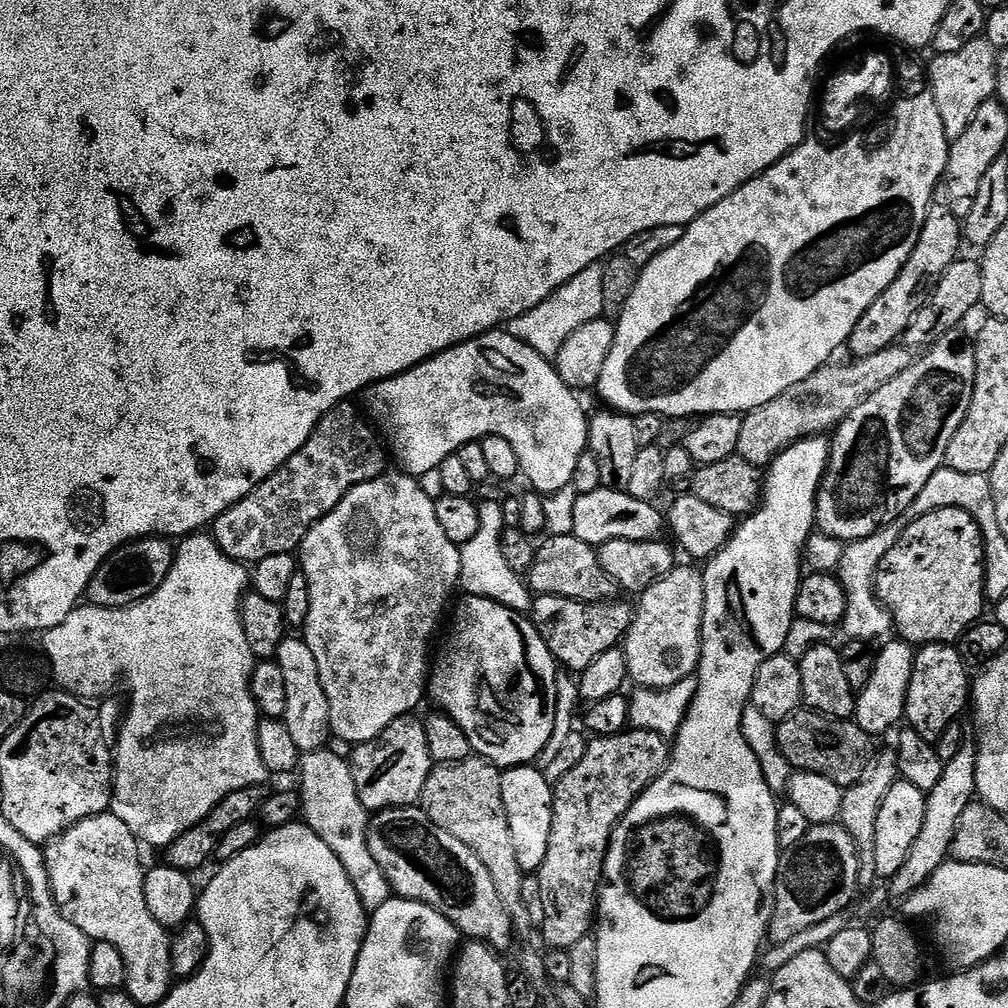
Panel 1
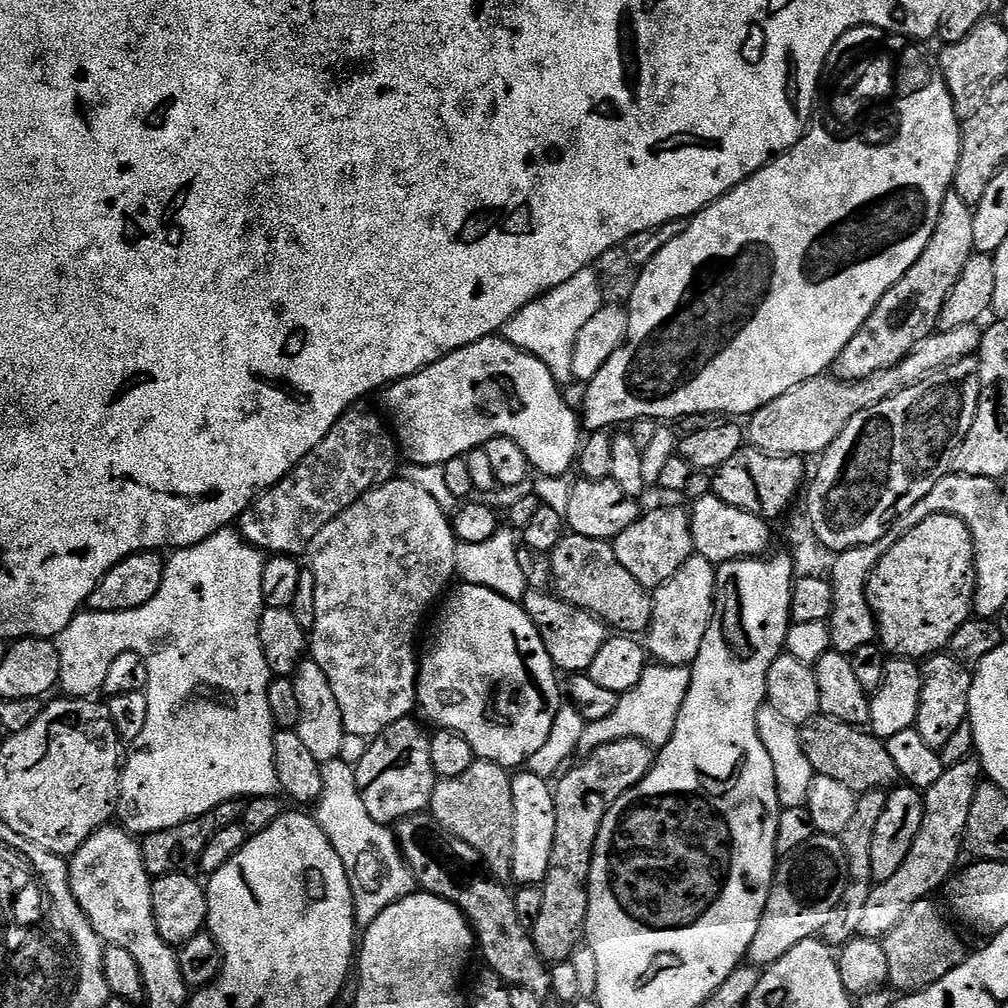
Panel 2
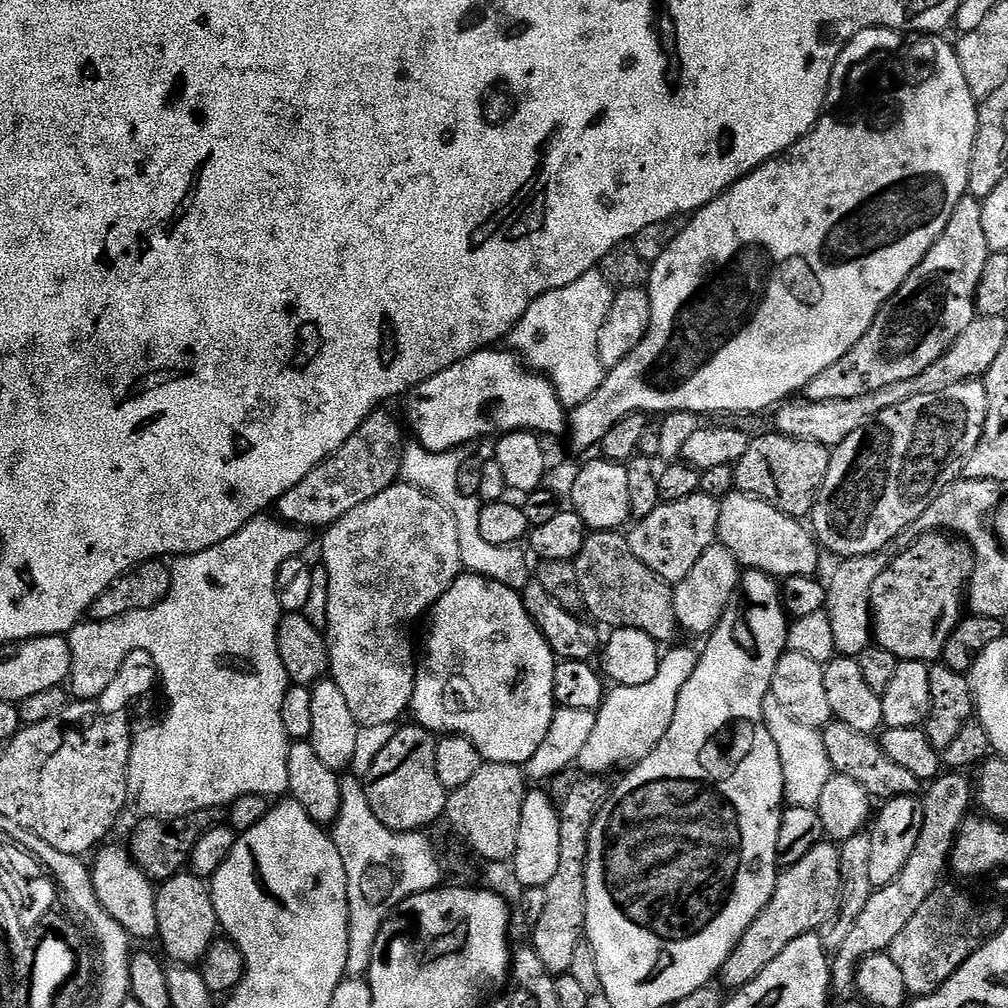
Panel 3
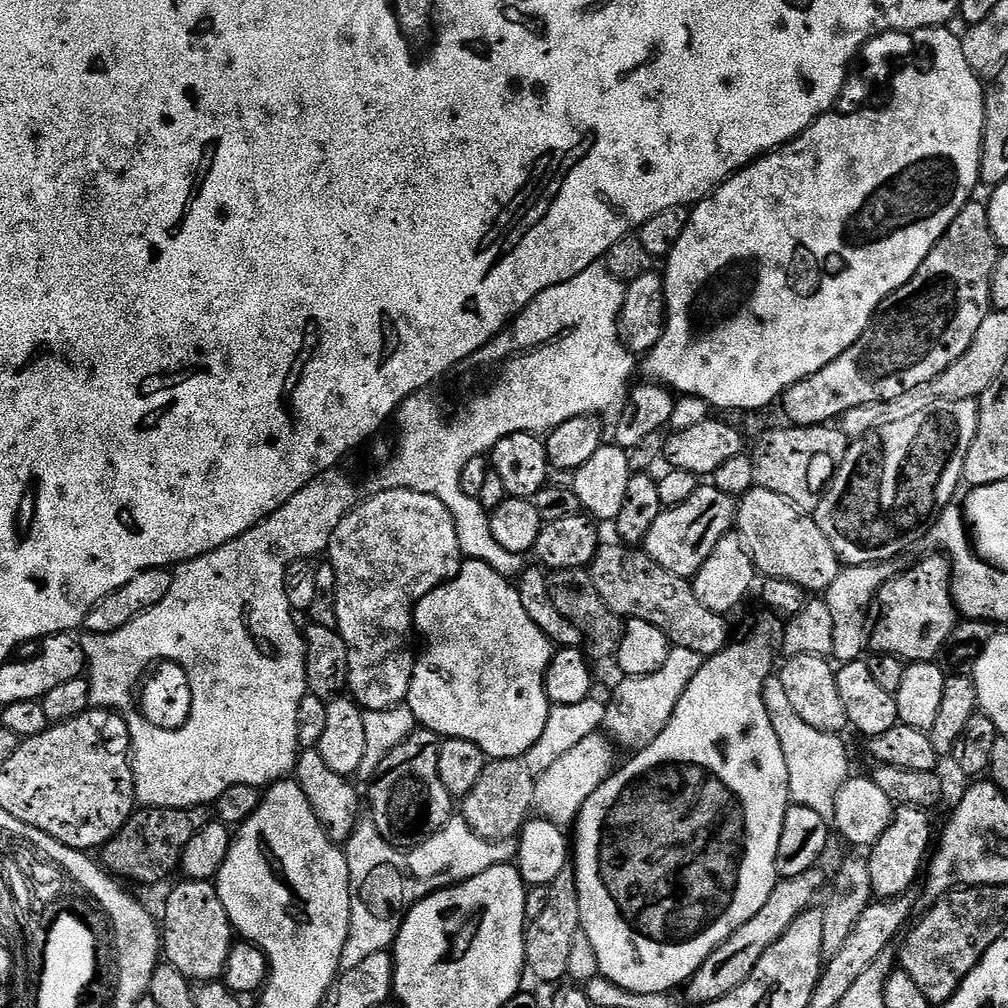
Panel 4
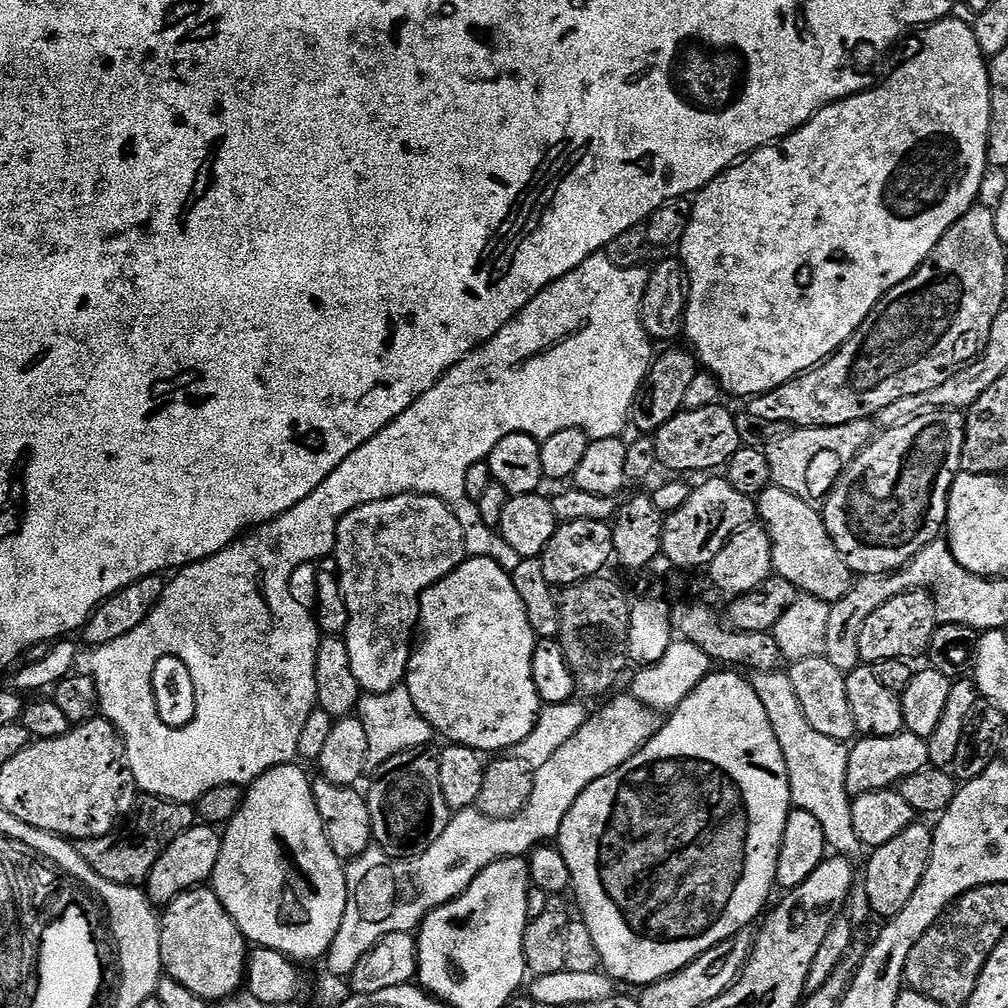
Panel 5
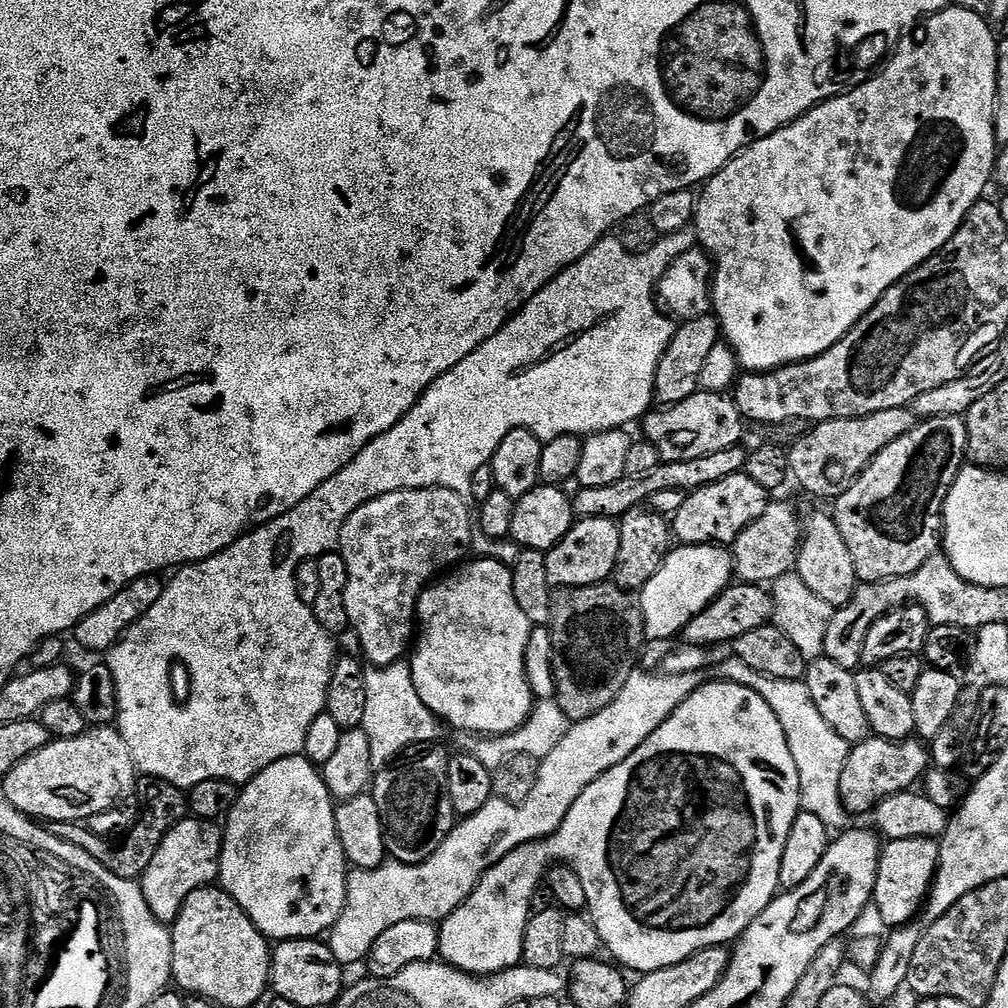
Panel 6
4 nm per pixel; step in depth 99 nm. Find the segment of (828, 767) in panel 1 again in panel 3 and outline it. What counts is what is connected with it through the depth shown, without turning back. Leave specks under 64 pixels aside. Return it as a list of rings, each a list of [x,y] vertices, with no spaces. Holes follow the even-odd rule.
[[[833,719],[831,724],[827,724],[822,729],[822,735],[826,754],[830,754],[833,773],[854,778],[854,782],[862,785],[869,796],[877,801],[893,800],[899,796],[916,796],[921,791],[922,781],[914,778],[913,772],[906,770],[900,763],[892,761],[886,750],[882,750],[879,739],[853,730],[846,726],[846,722],[838,719]]]

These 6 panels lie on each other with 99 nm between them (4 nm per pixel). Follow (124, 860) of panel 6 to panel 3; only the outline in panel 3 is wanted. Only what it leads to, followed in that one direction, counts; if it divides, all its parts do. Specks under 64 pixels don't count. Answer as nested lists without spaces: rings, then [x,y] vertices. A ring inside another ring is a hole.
[[[207,808],[201,812],[188,812],[185,816],[144,816],[132,832],[130,851],[132,859],[153,882],[163,882],[185,871],[192,859],[192,851],[205,832],[228,824],[228,809]]]

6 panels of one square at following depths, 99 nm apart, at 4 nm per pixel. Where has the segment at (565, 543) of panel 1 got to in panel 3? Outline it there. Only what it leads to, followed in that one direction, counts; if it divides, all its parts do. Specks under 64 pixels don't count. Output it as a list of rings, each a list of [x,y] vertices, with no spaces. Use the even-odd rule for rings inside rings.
[[[616,530],[585,535],[584,545],[574,563],[584,608],[593,621],[609,624],[612,630],[642,630],[658,642],[675,638],[678,625],[674,614],[673,585],[634,558],[627,535]]]

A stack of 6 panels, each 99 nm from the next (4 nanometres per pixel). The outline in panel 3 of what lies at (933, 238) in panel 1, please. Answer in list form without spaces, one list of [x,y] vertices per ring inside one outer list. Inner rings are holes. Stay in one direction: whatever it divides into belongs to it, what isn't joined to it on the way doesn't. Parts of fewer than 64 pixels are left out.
[[[966,194],[960,199],[958,206],[954,206],[954,214],[950,214],[950,222],[946,222],[946,230],[942,230],[942,234],[934,242],[934,246],[930,246],[930,250],[924,255],[922,262],[918,262],[918,266],[909,274],[906,282],[902,282],[900,289],[880,307],[874,322],[870,326],[870,330],[866,330],[866,334],[862,334],[862,338],[845,356],[838,358],[838,362],[834,362],[834,366],[822,370],[822,374],[815,376],[802,389],[803,399],[813,400],[814,402],[828,402],[830,400],[845,400],[846,398],[862,398],[874,390],[882,390],[886,386],[894,386],[894,382],[906,382],[906,378],[916,378],[918,374],[922,374],[922,370],[926,370],[926,366],[934,366],[934,362],[938,362],[938,358],[956,341],[958,334],[962,334],[962,330],[966,330],[966,326],[970,326],[970,322],[975,320],[978,315],[976,311],[976,290],[978,282],[982,278],[982,270],[986,268],[989,255],[990,253],[986,246],[986,234],[982,230],[982,203]]]

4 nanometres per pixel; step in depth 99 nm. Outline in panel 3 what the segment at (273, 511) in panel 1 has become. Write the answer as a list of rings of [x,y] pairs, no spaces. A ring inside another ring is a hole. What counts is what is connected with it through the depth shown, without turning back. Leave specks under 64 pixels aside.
[[[377,410],[370,413],[366,422],[327,456],[298,486],[294,486],[274,505],[274,512],[283,523],[305,530],[312,528],[327,529],[336,524],[350,510],[362,506],[362,502],[370,502],[382,490],[392,487],[401,479],[400,467],[404,461],[405,429],[391,416],[388,410]]]

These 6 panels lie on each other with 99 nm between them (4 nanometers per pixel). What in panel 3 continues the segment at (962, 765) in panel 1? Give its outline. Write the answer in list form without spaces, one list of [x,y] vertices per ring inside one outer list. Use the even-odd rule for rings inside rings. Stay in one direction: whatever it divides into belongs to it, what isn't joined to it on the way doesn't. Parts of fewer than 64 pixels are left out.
[[[948,770],[923,789],[924,813],[922,834],[918,834],[918,846],[914,846],[914,851],[906,862],[906,870],[902,870],[902,874],[898,874],[898,878],[894,878],[890,886],[873,890],[870,902],[866,902],[862,914],[858,914],[850,934],[846,934],[846,942],[842,942],[840,949],[831,957],[833,993],[851,993],[861,962],[871,952],[887,952],[894,938],[898,938],[898,933],[906,926],[906,922],[910,922],[910,918],[918,914],[922,902],[926,902],[926,898],[930,898],[930,894],[934,894],[934,890],[941,887],[945,879],[944,871],[947,873],[950,868],[952,847],[956,844],[960,827],[974,808],[974,784],[964,776],[967,775],[963,771]]]

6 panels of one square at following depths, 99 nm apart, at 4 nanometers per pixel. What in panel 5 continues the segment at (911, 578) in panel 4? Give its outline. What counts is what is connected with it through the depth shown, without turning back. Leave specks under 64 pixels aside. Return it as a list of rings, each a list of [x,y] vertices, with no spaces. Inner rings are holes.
[[[931,591],[903,592],[890,598],[890,602],[878,606],[878,610],[874,610],[870,618],[866,618],[862,634],[858,634],[858,654],[861,661],[868,666],[875,666],[878,662],[890,658],[915,661],[915,656],[928,652],[937,627],[936,602]]]

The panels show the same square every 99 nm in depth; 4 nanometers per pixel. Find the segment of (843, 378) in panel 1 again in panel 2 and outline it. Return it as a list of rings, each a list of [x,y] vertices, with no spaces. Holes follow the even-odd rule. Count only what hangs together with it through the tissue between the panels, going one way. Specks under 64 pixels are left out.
[[[979,323],[954,326],[954,330],[945,332],[937,330],[922,342],[918,342],[916,349],[906,358],[902,358],[902,362],[898,362],[898,366],[890,366],[890,370],[878,370],[878,374],[870,374],[861,380],[838,380],[832,374],[810,378],[806,382],[786,390],[786,394],[778,394],[778,398],[774,398],[774,402],[751,413],[750,419],[747,421],[749,424],[746,424],[747,439],[750,441],[751,447],[769,452],[771,456],[819,457],[834,442],[834,438],[838,438],[838,434],[842,434],[842,430],[846,430],[846,426],[850,422],[850,418],[854,418],[854,414],[862,414],[862,410],[866,410],[870,406],[878,406],[878,402],[922,382],[927,376],[940,371],[947,364],[975,357],[980,351],[981,335],[982,328]]]

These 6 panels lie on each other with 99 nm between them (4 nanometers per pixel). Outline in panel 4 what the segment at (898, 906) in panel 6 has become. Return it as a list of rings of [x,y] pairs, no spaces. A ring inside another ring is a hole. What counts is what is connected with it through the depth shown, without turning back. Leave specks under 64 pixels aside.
[[[900,806],[893,811],[890,826],[886,826],[886,834],[882,834],[882,838],[878,838],[878,842],[867,853],[870,882],[877,897],[903,896],[916,878],[918,880],[921,877],[934,844],[932,820],[928,816],[931,815],[925,809],[914,806]]]

